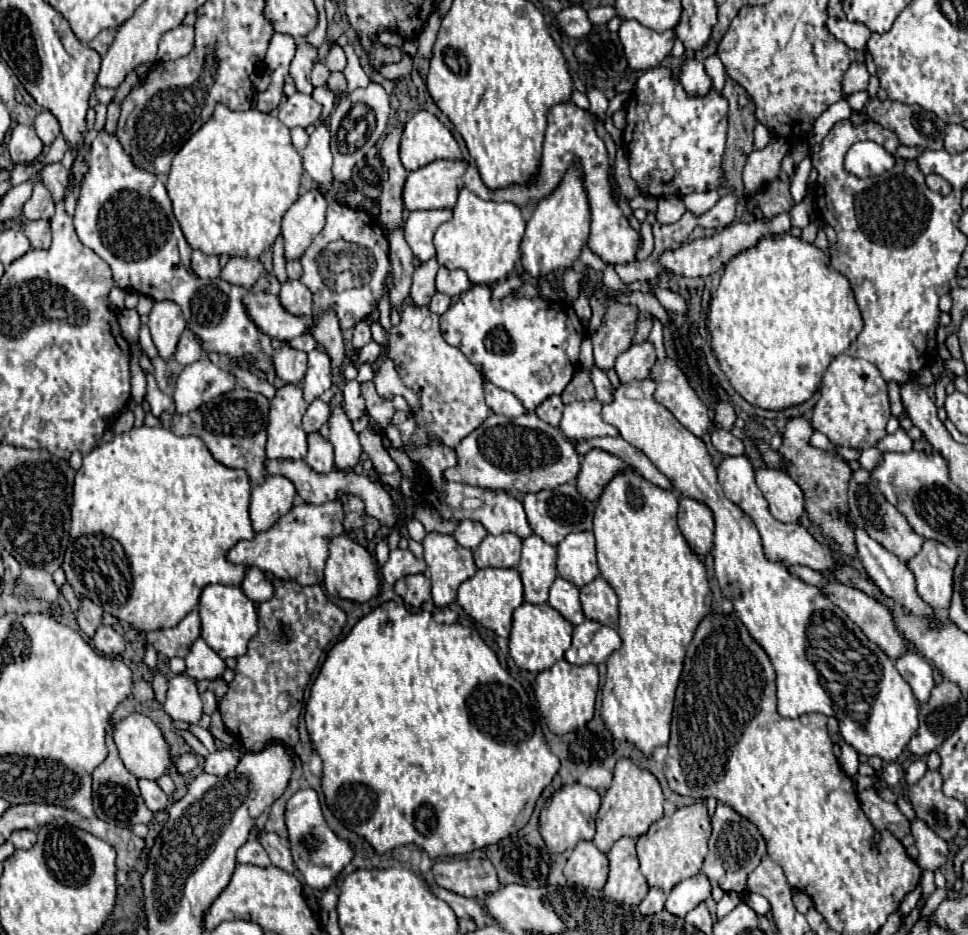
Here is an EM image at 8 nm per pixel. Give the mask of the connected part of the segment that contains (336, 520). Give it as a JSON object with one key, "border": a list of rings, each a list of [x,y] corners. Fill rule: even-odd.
{"border":[[[330,501],[326,505],[296,505],[292,507],[272,529],[258,533],[252,541],[236,543],[226,559],[234,565],[258,567],[260,571],[272,573],[286,581],[296,581],[300,585],[314,585],[322,579],[326,553],[328,553],[328,539],[334,535],[346,533],[342,527],[344,511],[338,501]]]}

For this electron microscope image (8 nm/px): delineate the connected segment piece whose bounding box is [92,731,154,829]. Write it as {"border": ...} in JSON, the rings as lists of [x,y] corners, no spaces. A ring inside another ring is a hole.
{"border":[[[108,731],[106,735],[106,743],[108,743],[108,757],[102,765],[98,765],[98,769],[94,769],[94,783],[92,783],[92,789],[94,789],[94,811],[96,811],[96,817],[110,823],[110,825],[116,825],[116,827],[132,827],[136,823],[144,823],[148,825],[154,817],[154,813],[146,807],[142,795],[140,795],[140,789],[138,789],[138,779],[126,771],[120,755],[118,755],[118,749],[116,749],[116,743],[112,739],[112,731]]]}

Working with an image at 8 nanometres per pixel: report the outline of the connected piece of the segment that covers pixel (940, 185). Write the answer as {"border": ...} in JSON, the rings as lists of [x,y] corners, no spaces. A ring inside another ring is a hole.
{"border":[[[936,173],[926,175],[926,185],[928,185],[932,191],[936,191],[936,193],[944,193],[944,195],[952,191],[952,185],[950,185],[944,177],[940,177],[940,175],[936,175]]]}

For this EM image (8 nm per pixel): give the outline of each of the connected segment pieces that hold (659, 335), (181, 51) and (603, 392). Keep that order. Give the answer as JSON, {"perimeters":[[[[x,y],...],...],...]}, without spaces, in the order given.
{"perimeters":[[[[652,316],[653,327],[648,340],[654,343],[654,348],[659,359],[666,357],[665,348],[663,344],[663,325],[662,323]]],[[[180,25],[166,33],[158,45],[160,61],[174,61],[188,55],[194,49],[194,27]]],[[[594,365],[588,373],[590,373],[590,379],[592,379],[594,387],[596,387],[596,399],[598,399],[600,403],[610,401],[610,389],[612,389],[612,385],[610,385],[610,379],[608,379],[606,371],[604,371],[604,369],[598,369],[598,367]]]]}

